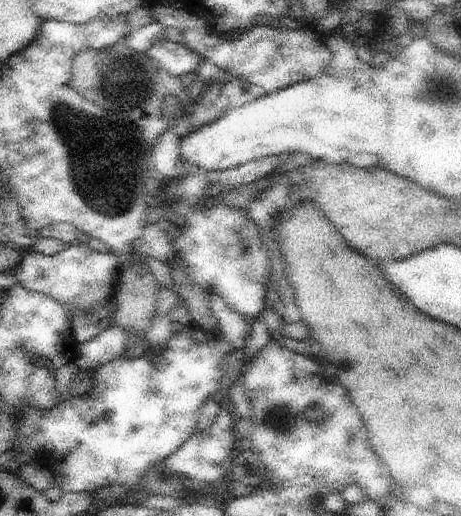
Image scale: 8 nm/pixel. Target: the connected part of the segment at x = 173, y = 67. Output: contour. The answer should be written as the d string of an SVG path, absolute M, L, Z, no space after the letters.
M163 38L151 46L146 52L149 58L159 62L173 76L183 76L189 72L195 72L205 60L198 51L187 46Z

